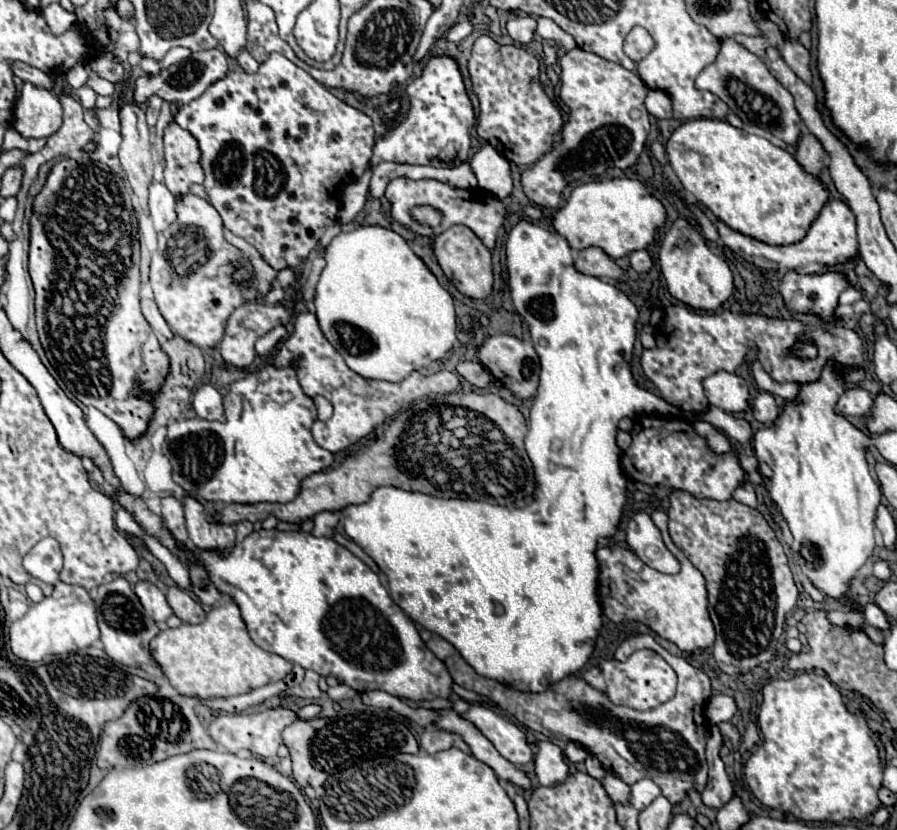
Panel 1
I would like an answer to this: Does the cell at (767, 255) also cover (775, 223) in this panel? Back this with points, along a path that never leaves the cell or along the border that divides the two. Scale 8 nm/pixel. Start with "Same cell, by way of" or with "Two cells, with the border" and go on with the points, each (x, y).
Two cells, with the border (720, 221), (731, 228), (731, 230), (755, 238), (759, 242), (770, 245), (791, 245), (796, 244), (807, 236), (811, 224), (817, 220), (826, 203)

